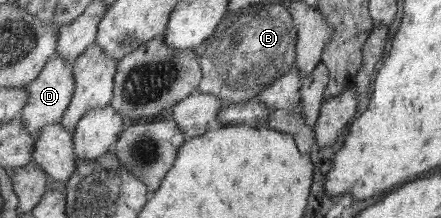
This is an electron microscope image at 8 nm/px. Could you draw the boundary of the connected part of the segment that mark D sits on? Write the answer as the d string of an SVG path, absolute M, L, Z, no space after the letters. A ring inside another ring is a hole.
M57 54L47 63L43 74L27 86L29 100L24 108L22 119L24 125L36 139L46 126L61 122L66 110L71 106L76 89L76 78L72 73L72 67L72 62L66 61L60 54Z

